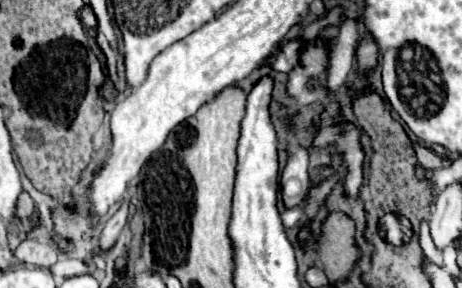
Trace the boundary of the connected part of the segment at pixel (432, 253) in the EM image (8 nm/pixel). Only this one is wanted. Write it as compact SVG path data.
M424 220L420 224L419 243L427 258L429 258L434 264L438 266L443 266L443 257L434 245L429 231L428 220Z

